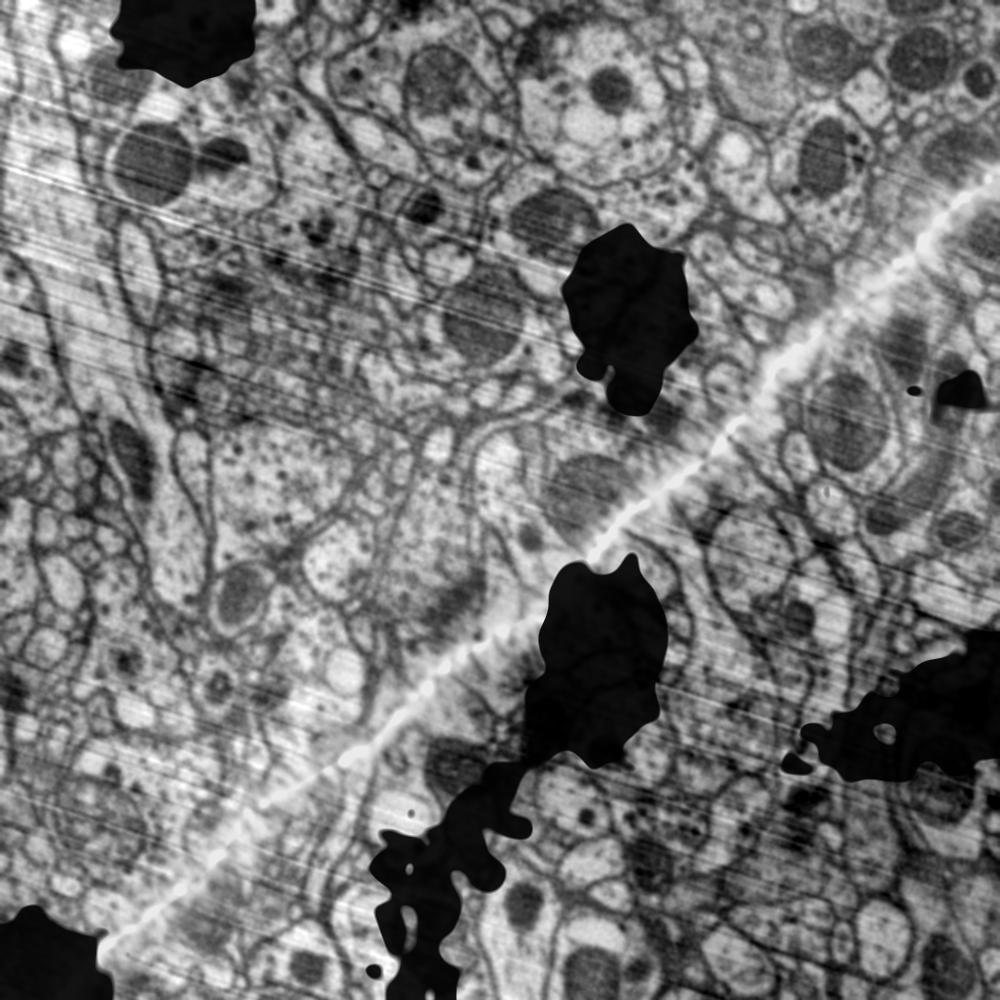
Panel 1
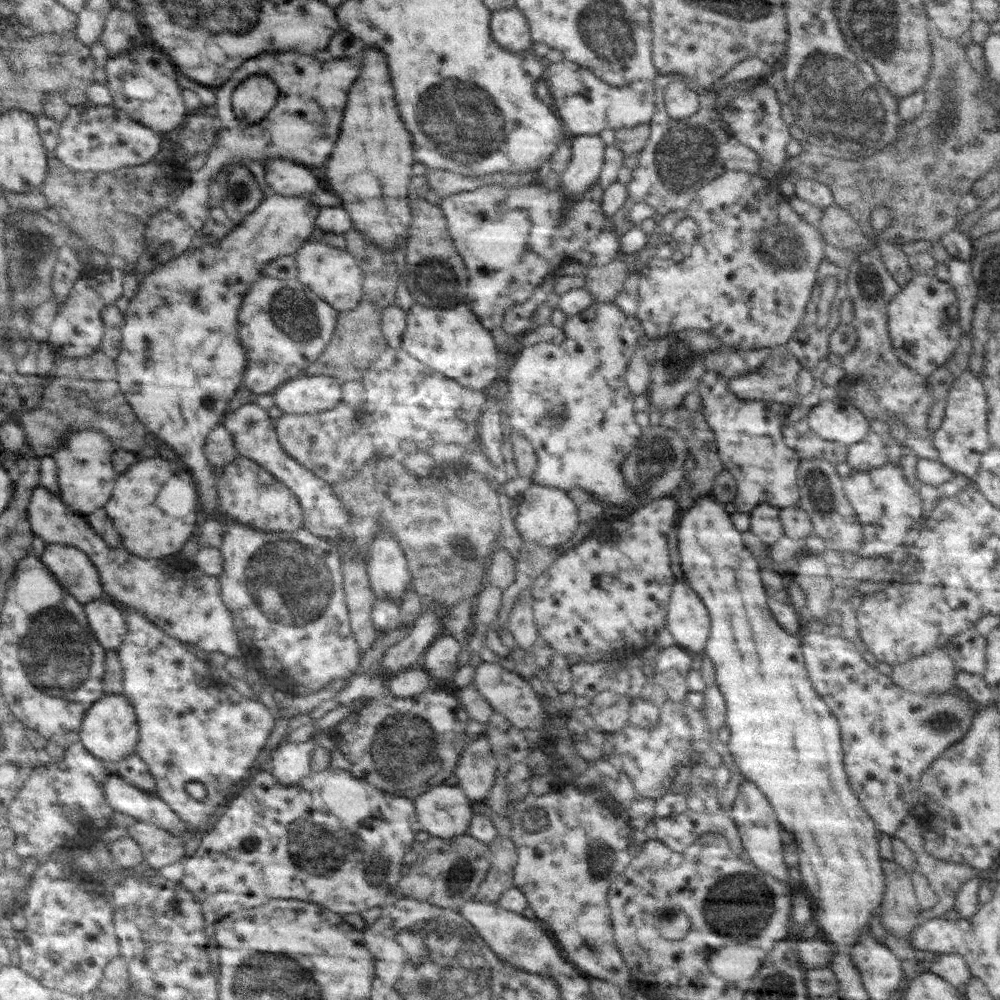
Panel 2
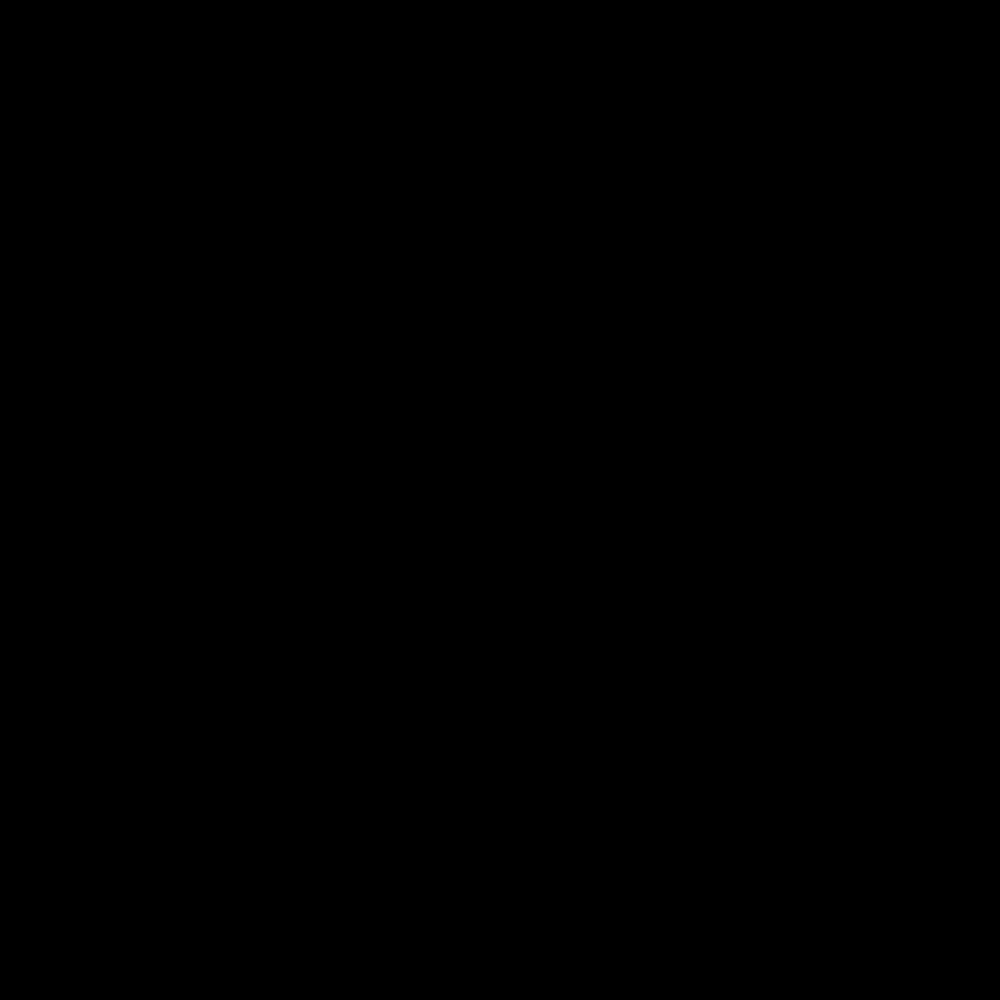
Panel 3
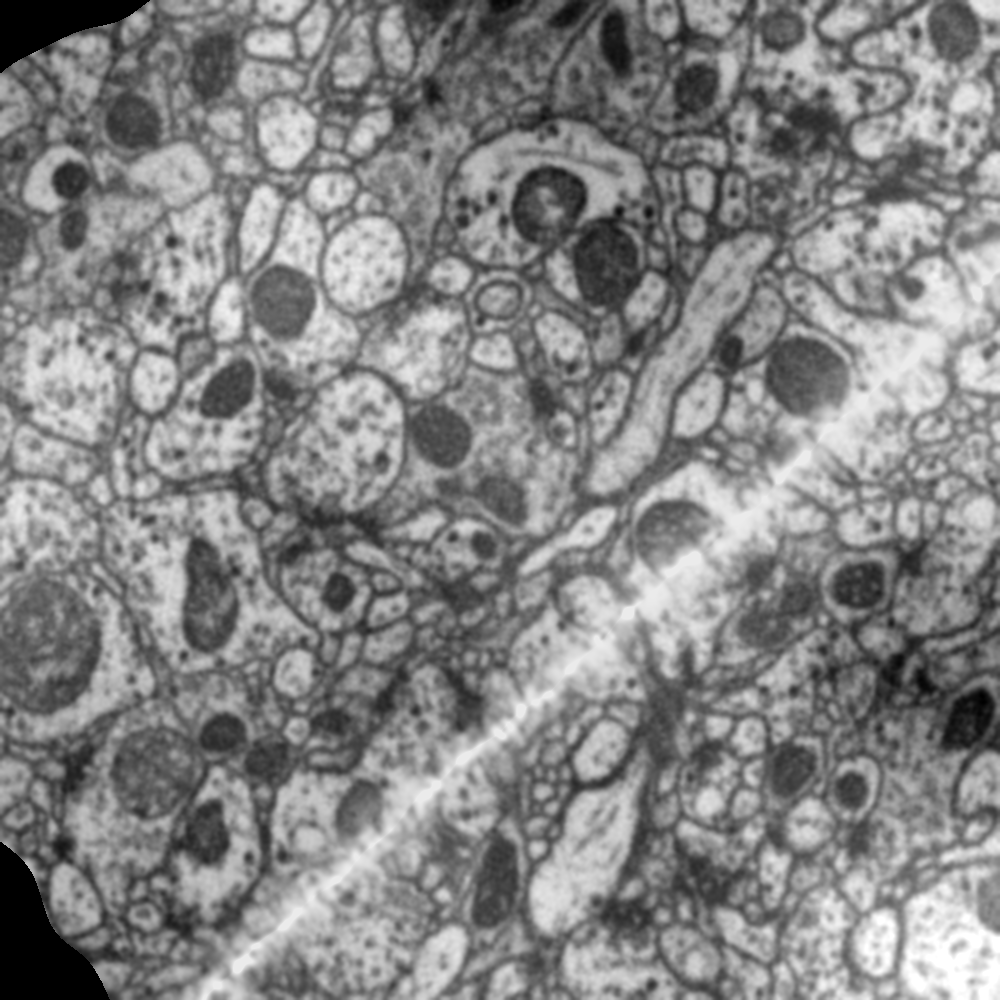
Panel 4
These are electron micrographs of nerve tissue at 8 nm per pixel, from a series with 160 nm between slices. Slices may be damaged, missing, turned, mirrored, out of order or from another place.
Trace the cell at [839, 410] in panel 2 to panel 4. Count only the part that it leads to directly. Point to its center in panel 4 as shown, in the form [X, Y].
[853, 788]

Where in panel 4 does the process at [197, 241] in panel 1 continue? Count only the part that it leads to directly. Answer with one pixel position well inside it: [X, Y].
[410, 854]

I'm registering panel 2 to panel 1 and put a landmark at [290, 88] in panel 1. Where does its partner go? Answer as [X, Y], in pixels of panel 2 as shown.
[600, 986]

